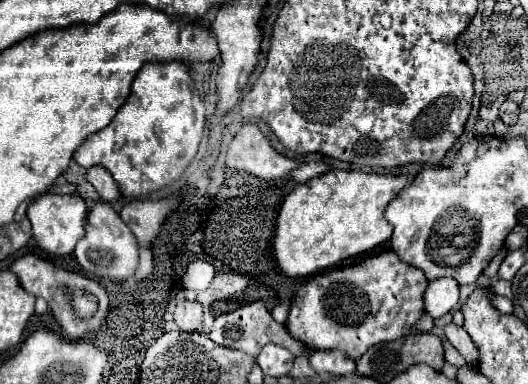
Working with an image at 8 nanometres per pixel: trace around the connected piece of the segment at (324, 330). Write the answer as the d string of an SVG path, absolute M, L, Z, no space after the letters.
M392 250L372 254L372 256L366 256L358 264L326 270L314 276L304 286L300 286L298 292L292 296L292 308L290 308L286 328L292 338L308 346L312 352L342 350L352 360L358 360L360 354L364 354L370 346L378 342L388 342L388 340L396 340L408 334L416 334L416 326L424 314L422 296L424 296L426 286L428 286L428 280L424 272L400 262L400 258L392 254Z

